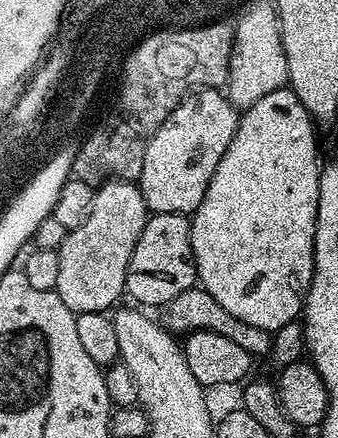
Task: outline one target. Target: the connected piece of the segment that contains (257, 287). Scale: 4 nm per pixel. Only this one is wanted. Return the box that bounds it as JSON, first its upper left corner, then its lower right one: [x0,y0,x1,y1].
[190,86,322,334]

